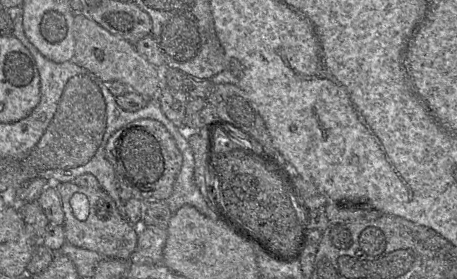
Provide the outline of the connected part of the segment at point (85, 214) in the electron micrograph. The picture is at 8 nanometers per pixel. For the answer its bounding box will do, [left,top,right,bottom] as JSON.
[50,182,137,260]

